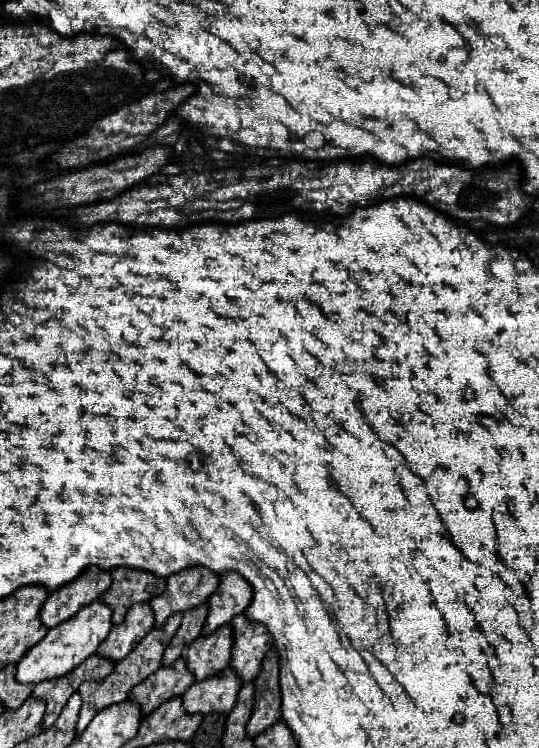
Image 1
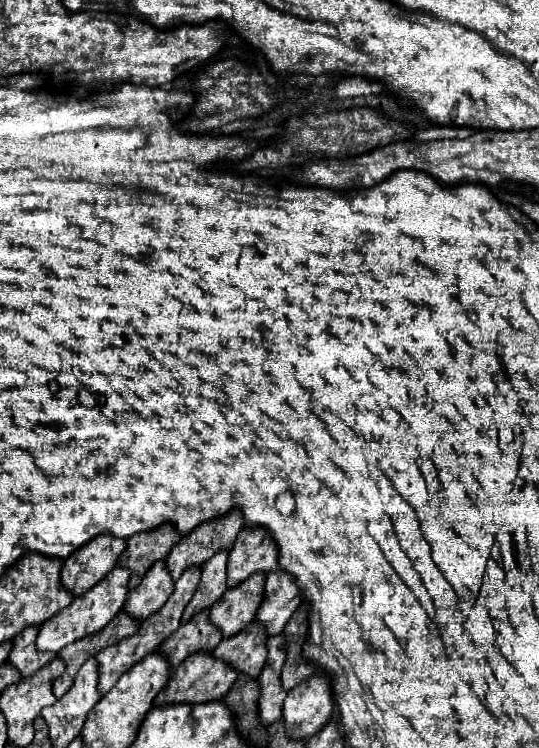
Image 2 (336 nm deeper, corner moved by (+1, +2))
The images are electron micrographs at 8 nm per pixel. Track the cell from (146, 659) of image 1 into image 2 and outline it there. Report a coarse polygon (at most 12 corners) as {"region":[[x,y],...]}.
{"region":[[185,570],[137,634],[95,656],[101,696],[179,628],[201,570]]}

